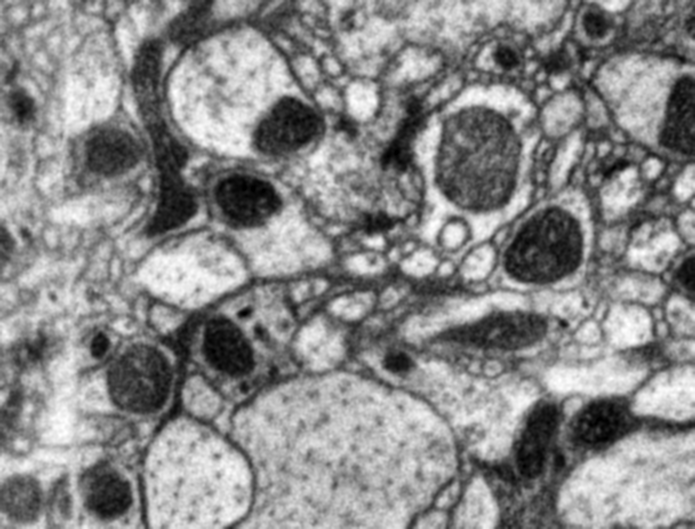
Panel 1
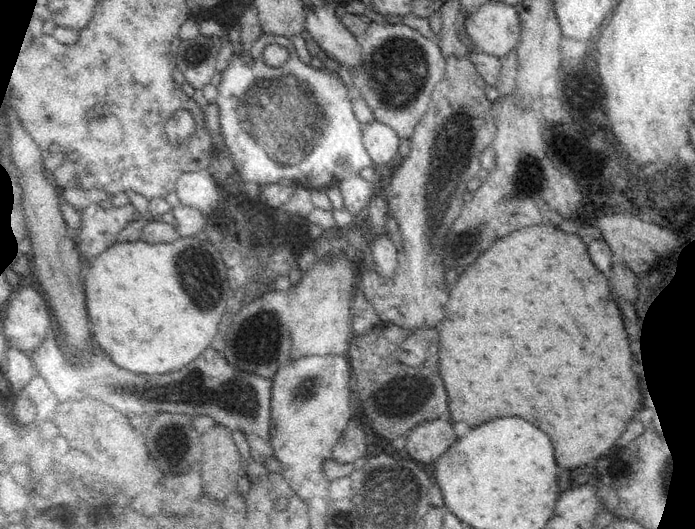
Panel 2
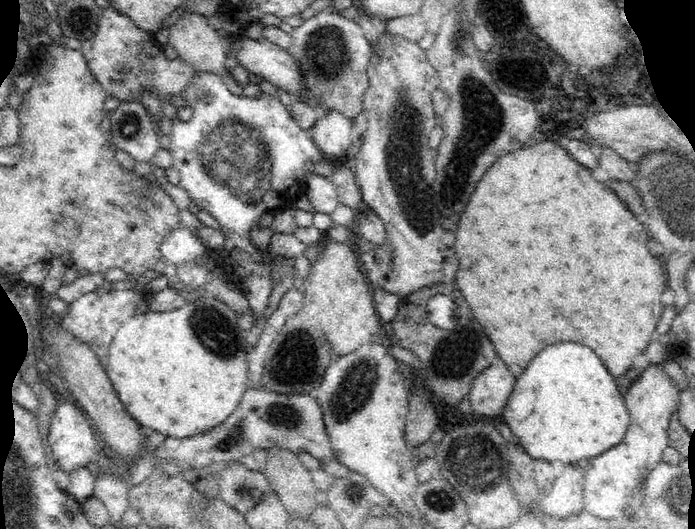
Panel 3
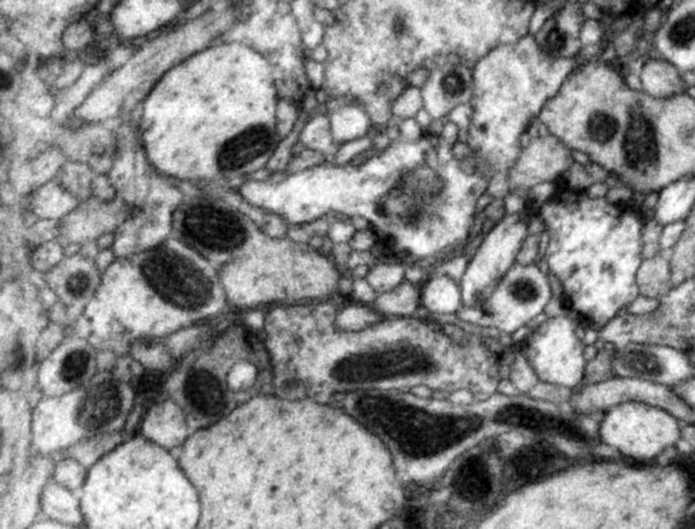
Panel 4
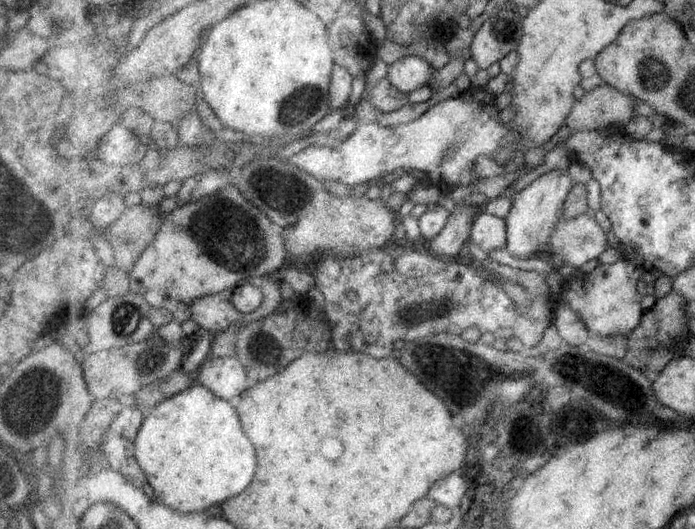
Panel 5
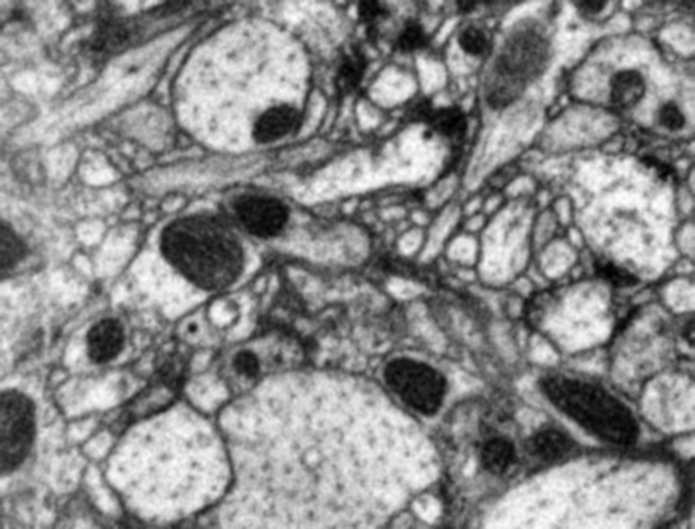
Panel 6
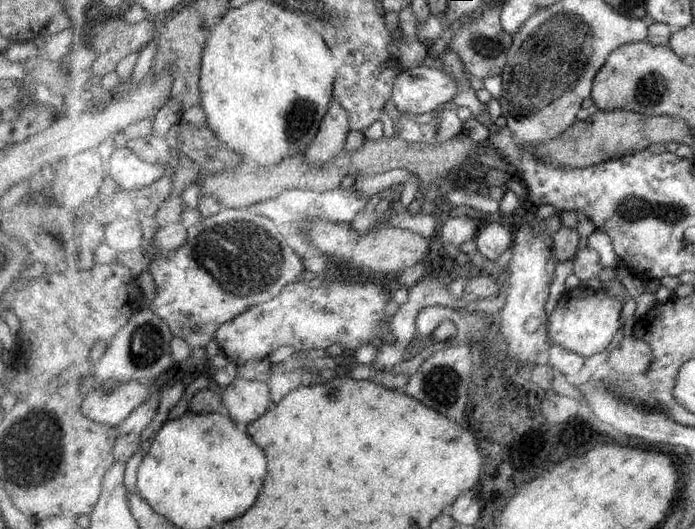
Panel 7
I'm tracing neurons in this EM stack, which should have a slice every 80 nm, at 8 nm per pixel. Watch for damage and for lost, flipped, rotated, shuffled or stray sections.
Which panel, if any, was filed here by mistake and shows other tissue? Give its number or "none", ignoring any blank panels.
none

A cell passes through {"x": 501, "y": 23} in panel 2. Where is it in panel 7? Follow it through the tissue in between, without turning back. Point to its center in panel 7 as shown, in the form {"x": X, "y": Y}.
{"x": 586, "y": 322}

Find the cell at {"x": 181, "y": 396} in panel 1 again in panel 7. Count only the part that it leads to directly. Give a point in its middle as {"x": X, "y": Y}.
{"x": 245, "y": 401}

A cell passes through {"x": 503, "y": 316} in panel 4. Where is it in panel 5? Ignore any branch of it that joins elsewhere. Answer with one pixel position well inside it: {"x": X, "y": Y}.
{"x": 576, "y": 242}

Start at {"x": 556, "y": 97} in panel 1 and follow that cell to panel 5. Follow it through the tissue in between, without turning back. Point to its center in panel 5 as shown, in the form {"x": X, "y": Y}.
{"x": 603, "y": 107}

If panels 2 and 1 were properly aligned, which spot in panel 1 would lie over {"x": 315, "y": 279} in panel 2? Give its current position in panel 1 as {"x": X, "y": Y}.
{"x": 332, "y": 239}

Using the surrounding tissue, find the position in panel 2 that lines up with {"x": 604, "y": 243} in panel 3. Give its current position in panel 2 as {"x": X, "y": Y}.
{"x": 594, "y": 342}

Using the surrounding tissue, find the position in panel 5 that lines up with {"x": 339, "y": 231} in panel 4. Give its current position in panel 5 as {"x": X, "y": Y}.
{"x": 389, "y": 183}

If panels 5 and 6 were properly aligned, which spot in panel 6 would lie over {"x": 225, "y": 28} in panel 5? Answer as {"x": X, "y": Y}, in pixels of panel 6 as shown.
{"x": 193, "y": 51}

